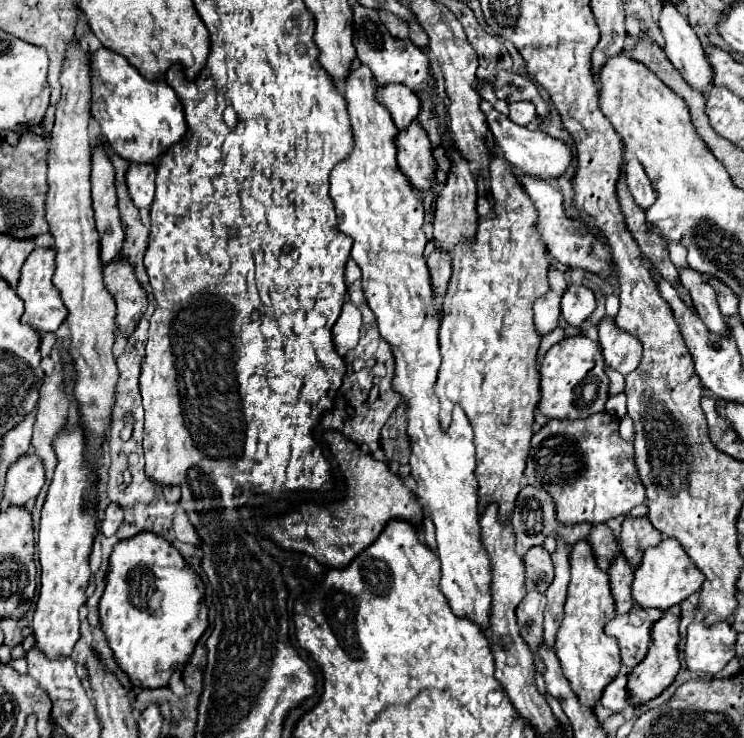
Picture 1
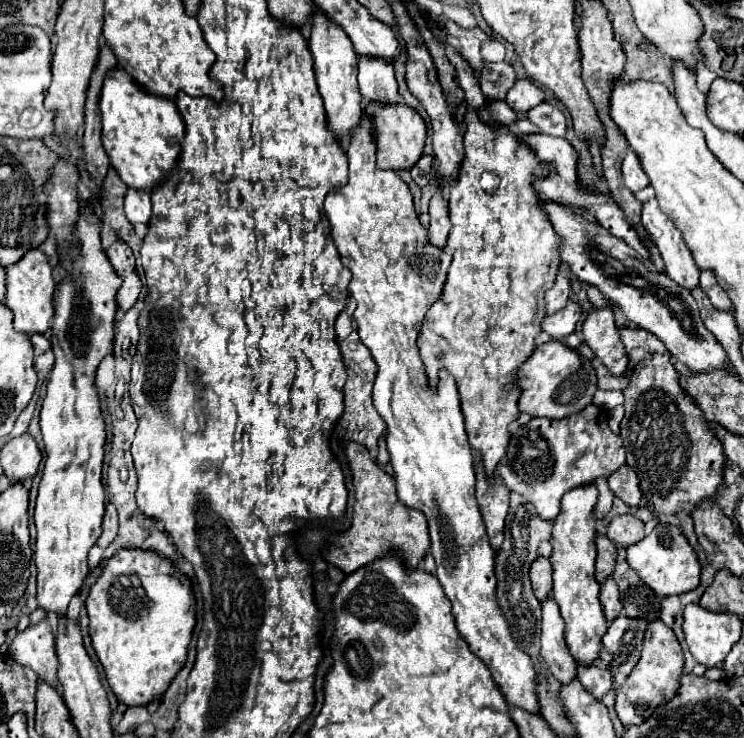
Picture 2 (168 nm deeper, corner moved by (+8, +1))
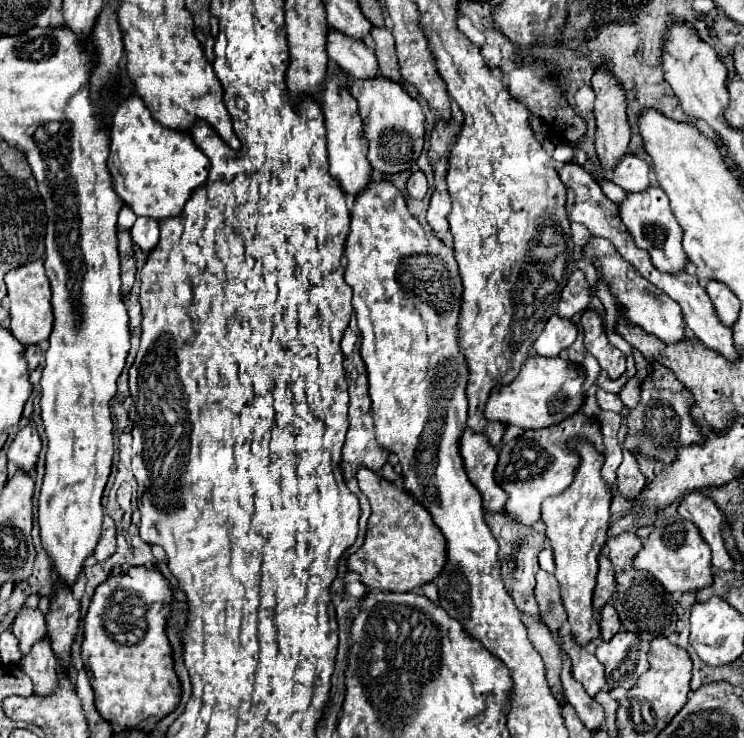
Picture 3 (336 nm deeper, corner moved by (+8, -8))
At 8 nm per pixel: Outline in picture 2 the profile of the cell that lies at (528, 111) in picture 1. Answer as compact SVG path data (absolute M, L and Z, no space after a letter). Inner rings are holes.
M517 78L515 86L507 92L505 102L517 112L527 112L537 104L545 102L545 92L539 86L535 86L529 78Z

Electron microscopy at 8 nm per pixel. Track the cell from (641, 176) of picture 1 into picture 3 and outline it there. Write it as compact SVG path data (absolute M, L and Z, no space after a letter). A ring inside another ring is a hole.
M637 150L627 153L613 171L613 183L623 187L629 193L641 193L649 187L649 173L651 165L647 155Z

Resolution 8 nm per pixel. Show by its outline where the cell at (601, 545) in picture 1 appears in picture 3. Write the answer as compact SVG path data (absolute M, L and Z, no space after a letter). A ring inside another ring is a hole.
M603 553L599 555L599 573L597 573L597 587L593 593L593 609L595 613L611 601L611 595L615 591L615 571L613 571L613 563L609 561L609 557L605 557Z

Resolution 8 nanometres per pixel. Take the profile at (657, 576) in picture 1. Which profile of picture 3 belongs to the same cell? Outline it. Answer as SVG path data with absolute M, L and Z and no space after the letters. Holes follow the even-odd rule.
M681 517L665 519L659 525L655 525L653 533L647 537L647 541L643 543L643 549L635 555L633 563L637 569L649 571L665 587L665 591L671 591L671 593L699 591L713 583L711 549L701 539L697 527L693 527L693 523Z

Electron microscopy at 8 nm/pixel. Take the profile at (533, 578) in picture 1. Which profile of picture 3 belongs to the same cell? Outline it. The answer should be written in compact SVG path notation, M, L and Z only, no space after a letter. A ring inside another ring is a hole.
M539 571L537 573L537 585L535 585L535 599L539 603L541 617L549 629L559 629L567 621L561 595L559 595L559 583L557 579L547 573Z

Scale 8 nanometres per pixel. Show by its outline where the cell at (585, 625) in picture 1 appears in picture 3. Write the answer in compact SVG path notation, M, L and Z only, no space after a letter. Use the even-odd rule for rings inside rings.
M577 441L573 445L577 447L577 453L581 455L581 465L577 469L575 481L561 495L545 499L543 523L547 525L545 533L553 547L555 577L561 587L561 599L567 611L571 635L573 639L577 639L577 643L585 647L587 643L591 643L595 637L601 635L599 623L593 617L591 599L593 599L595 577L597 577L597 555L607 541L609 503L613 495L601 477L601 465L605 461L603 455L597 455L597 451L585 441Z

